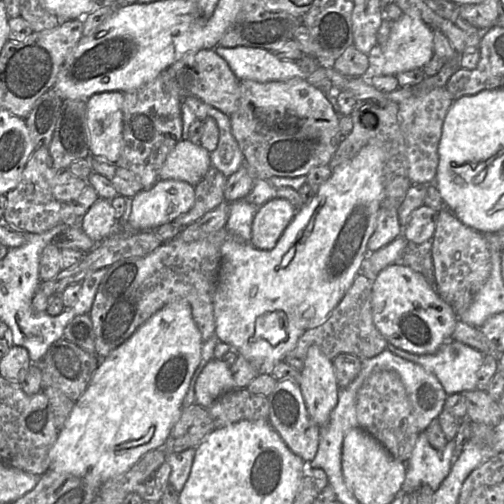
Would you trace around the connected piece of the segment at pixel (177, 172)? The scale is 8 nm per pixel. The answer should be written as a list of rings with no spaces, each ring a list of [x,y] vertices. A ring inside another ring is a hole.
[[[181,140],[168,154],[159,180],[175,179],[195,186],[211,168],[210,153],[199,143]]]

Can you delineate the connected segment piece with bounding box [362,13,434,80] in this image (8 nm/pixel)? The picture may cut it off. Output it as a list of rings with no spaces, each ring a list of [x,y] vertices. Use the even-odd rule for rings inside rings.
[[[403,13],[394,21],[387,41],[376,45],[368,54],[369,67],[362,76],[370,80],[373,76],[392,75],[413,69],[422,69],[433,57],[434,32],[420,17]]]

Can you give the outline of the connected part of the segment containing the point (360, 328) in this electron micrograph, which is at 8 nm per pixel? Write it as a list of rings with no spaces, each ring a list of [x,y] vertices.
[[[359,273],[327,320],[316,328],[306,330],[299,338],[296,347],[287,354],[284,362],[301,373],[307,349],[312,345],[318,346],[330,360],[342,353],[353,354],[362,359],[372,358],[386,350],[389,342],[375,326],[372,316],[374,279]]]

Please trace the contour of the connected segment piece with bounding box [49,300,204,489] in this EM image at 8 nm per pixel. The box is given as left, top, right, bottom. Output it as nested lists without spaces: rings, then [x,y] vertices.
[[[177,300],[169,303],[151,316],[124,343],[113,350],[106,358],[100,360],[99,366],[89,386],[83,395],[75,402],[64,426],[59,429],[58,438],[49,452],[49,471],[79,477],[90,486],[99,487],[100,489],[110,479],[128,471],[147,453],[163,447],[170,436],[173,426],[181,415],[183,399],[187,394],[191,379],[201,361],[203,344],[201,333],[192,317],[191,307],[187,301]]]

